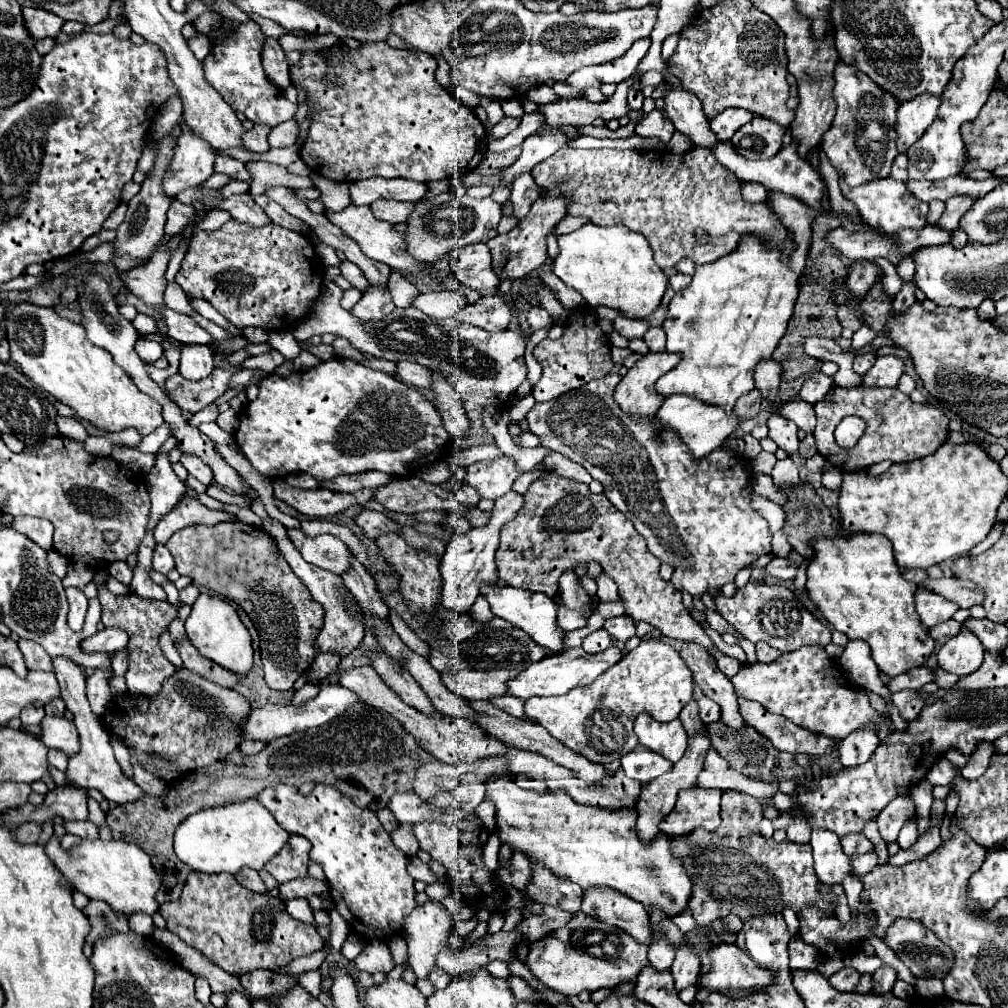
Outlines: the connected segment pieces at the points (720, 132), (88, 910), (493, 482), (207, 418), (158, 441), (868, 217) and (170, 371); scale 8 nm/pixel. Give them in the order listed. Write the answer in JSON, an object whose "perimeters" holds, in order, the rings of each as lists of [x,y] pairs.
{"perimeters":[[[[730,108],[730,110],[722,110],[722,114],[710,118],[710,130],[714,130],[714,134],[720,140],[730,140],[734,136],[734,132],[744,126],[746,122],[750,122],[754,118],[754,114],[750,114],[750,110],[738,110],[738,108]]],[[[90,900],[82,912],[92,926],[90,934],[86,936],[88,944],[94,944],[98,938],[106,938],[106,936],[112,936],[118,932],[130,932],[128,916],[118,914],[116,910],[110,908],[110,904],[106,904],[102,900]]],[[[502,456],[498,460],[484,460],[468,466],[464,482],[476,488],[480,498],[496,500],[512,488],[516,478],[518,478],[518,472],[514,468],[514,460],[508,456]]],[[[210,404],[210,406],[206,406],[204,410],[200,410],[198,414],[194,414],[194,416],[188,420],[188,423],[191,426],[198,426],[200,422],[214,422],[216,416],[218,416],[218,412],[216,412],[216,404]]],[[[164,423],[162,428],[158,428],[158,430],[154,430],[152,434],[148,434],[142,442],[140,442],[140,446],[138,446],[138,450],[142,450],[142,452],[152,452],[152,454],[156,454],[158,450],[160,450],[160,446],[172,436],[170,427]]],[[[880,178],[878,182],[866,182],[866,184],[856,186],[856,188],[850,188],[840,180],[840,188],[842,188],[844,198],[850,200],[858,208],[862,218],[874,228],[880,228],[884,232],[896,232],[896,230],[902,230],[902,228],[920,230],[922,226],[926,226],[928,202],[922,202],[922,200],[914,198],[914,194],[910,194],[906,184],[900,182],[900,180]]],[[[179,348],[169,349],[172,350],[173,364],[170,364],[169,367],[165,369],[155,368],[152,364],[145,364],[145,368],[150,375],[151,379],[159,385],[159,387],[166,393],[165,390],[165,381],[168,377],[178,373],[179,369],[179,360],[181,350]]]]}

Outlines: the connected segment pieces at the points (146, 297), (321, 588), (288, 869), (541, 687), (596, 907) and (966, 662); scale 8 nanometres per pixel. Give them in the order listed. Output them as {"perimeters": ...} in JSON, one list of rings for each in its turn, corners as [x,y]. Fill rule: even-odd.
{"perimeters":[[[[166,242],[160,246],[160,250],[150,258],[148,264],[140,266],[140,268],[132,268],[126,270],[122,274],[118,274],[118,280],[132,290],[136,296],[140,296],[146,304],[154,304],[154,306],[162,306],[162,294],[166,288],[166,280],[164,280],[164,272],[168,266],[168,246]]],[[[266,518],[266,520],[262,522],[262,528],[264,528],[268,534],[272,534],[274,540],[278,540],[278,548],[280,548],[280,552],[284,554],[284,558],[288,560],[290,568],[294,570],[294,574],[306,584],[306,588],[310,590],[312,598],[318,600],[318,602],[326,608],[324,628],[320,630],[318,640],[316,640],[318,650],[322,650],[322,652],[332,650],[332,652],[338,652],[340,656],[350,654],[354,648],[358,648],[358,644],[360,644],[362,638],[364,638],[364,626],[362,626],[362,620],[360,620],[356,614],[350,614],[350,610],[346,610],[346,602],[354,602],[354,594],[346,588],[346,584],[342,582],[342,578],[338,578],[338,574],[332,574],[332,572],[322,570],[322,568],[318,570],[318,566],[308,564],[308,562],[298,554],[298,550],[294,548],[294,544],[290,542],[284,524],[280,524],[280,522],[274,520],[274,518]]],[[[290,836],[284,848],[264,866],[280,884],[308,876],[310,842],[302,836]]],[[[570,648],[560,654],[550,654],[540,662],[530,664],[526,670],[522,670],[522,674],[518,674],[518,678],[512,678],[508,682],[508,694],[522,700],[528,700],[532,696],[560,696],[576,686],[586,686],[594,682],[606,668],[616,664],[620,658],[622,658],[622,650],[618,648],[608,648],[598,654],[586,654],[582,648]]],[[[590,888],[582,894],[582,912],[588,916],[606,922],[608,926],[616,926],[626,930],[638,942],[652,942],[650,916],[642,902],[634,902],[626,898],[626,894],[618,894],[618,890],[610,888]]],[[[962,628],[958,636],[950,638],[938,650],[938,666],[956,676],[968,676],[978,670],[982,664],[984,650],[978,638],[968,630]]]]}

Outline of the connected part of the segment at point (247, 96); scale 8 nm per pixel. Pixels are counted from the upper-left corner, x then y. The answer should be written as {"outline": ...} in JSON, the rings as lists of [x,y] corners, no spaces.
{"outline":[[[248,20],[240,24],[240,28],[234,34],[214,44],[210,54],[202,60],[202,64],[204,64],[204,74],[208,84],[220,92],[220,96],[232,106],[232,110],[246,114],[246,118],[252,120],[254,124],[278,126],[286,120],[292,120],[298,106],[288,102],[282,96],[282,90],[278,90],[274,84],[268,82],[260,64],[260,50],[262,50],[264,38],[266,36],[262,34],[260,26]]]}

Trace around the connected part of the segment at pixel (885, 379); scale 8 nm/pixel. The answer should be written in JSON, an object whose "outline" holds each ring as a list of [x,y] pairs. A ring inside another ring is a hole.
{"outline":[[[880,356],[872,370],[862,378],[862,386],[896,386],[904,374],[904,364],[896,356]]]}

